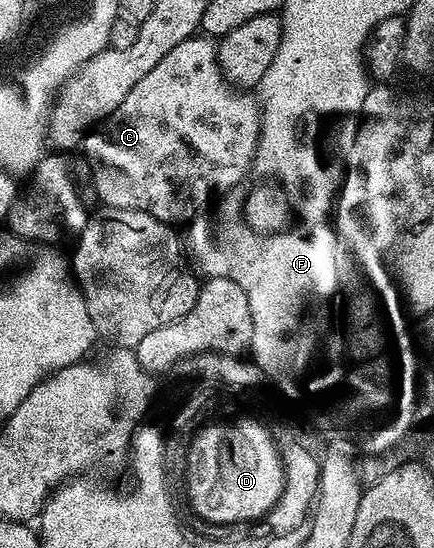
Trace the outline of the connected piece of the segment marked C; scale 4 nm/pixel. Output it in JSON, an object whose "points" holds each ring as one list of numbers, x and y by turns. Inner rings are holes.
{"points":[[192,37,181,41,181,45,177,45,177,49,172,49,169,53,165,53,165,57,161,57,161,61,157,61,157,65,153,65,153,69,149,69,149,73,145,73,145,77,141,77,141,81,137,81,137,85,133,85,133,90,125,96,125,101,121,101,121,105,117,105,117,109,113,109,111,116,108,119,104,119,98,127,84,135,81,151,87,154,85,163,89,168,89,183,93,188,94,194,95,191,99,194,100,204,103,207,133,209,141,213,149,213,153,218,160,219,161,222,168,225,176,225,175,223,183,222,183,224,186,224,200,214,208,206,207,199,212,198,211,200,214,200,224,193,231,193,236,190,235,186,246,177,247,171,249,175,249,172,252,170,258,140,258,98,246,90,234,87,223,76,219,68,219,52,216,44,210,38]]}

